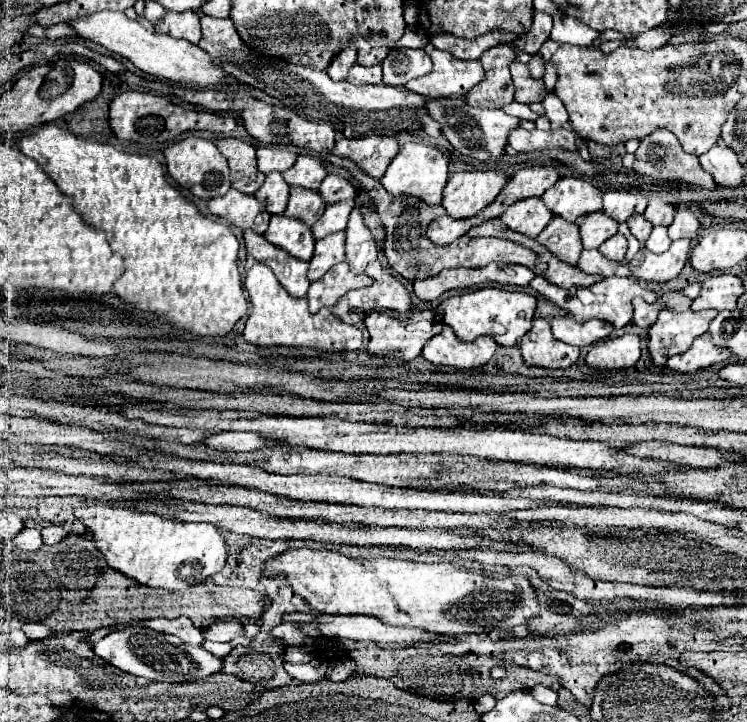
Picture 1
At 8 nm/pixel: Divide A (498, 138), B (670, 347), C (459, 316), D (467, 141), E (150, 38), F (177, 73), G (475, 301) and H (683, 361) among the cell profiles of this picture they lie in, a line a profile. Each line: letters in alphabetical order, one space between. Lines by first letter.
A D
B
C G
E F
H

